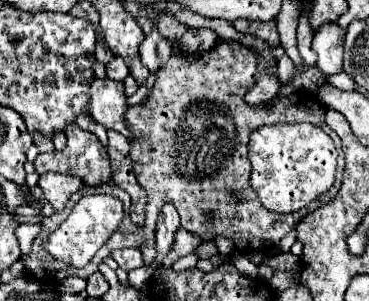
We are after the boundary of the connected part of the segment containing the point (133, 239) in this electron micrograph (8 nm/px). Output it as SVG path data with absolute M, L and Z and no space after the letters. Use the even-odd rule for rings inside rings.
M219 42L215 50L209 50L207 56L203 54L193 54L185 52L181 48L175 48L169 62L157 70L157 82L155 90L151 92L151 98L147 104L137 104L131 106L125 114L127 126L137 134L135 140L131 140L131 160L133 160L133 170L139 180L139 184L147 190L149 194L149 204L145 208L145 226L141 228L129 228L129 236L125 240L117 240L117 234L109 238L107 248L139 248L141 244L155 240L155 230L157 230L157 218L159 212L165 204L173 204L181 216L181 226L191 232L193 236L199 236L201 240L213 240L217 236L225 236L233 240L235 250L241 254L257 252L261 250L263 254L273 250L283 236L289 234L289 230L301 221L307 214L314 211L317 205L309 205L301 210L289 214L279 214L265 210L265 206L259 202L257 194L249 186L249 160L247 160L247 142L249 142L249 132L263 124L277 124L277 122L309 122L317 124L323 128L335 143L338 152L337 173L334 185L331 190L321 196L318 206L329 204L336 196L342 184L345 169L345 158L342 150L341 139L325 124L325 106L315 100L313 94L289 94L283 98L273 98L271 104L259 104L259 106L249 106L243 96L249 92L253 82L257 82L257 54L245 48L241 42ZM233 194L241 194L241 202L233 202Z

